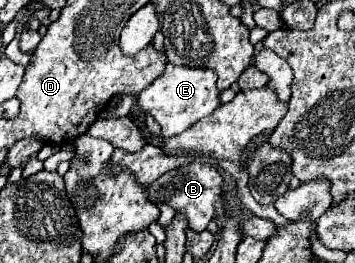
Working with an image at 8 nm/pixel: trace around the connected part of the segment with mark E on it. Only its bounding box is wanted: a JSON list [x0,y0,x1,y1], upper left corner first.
[138,64,218,136]

